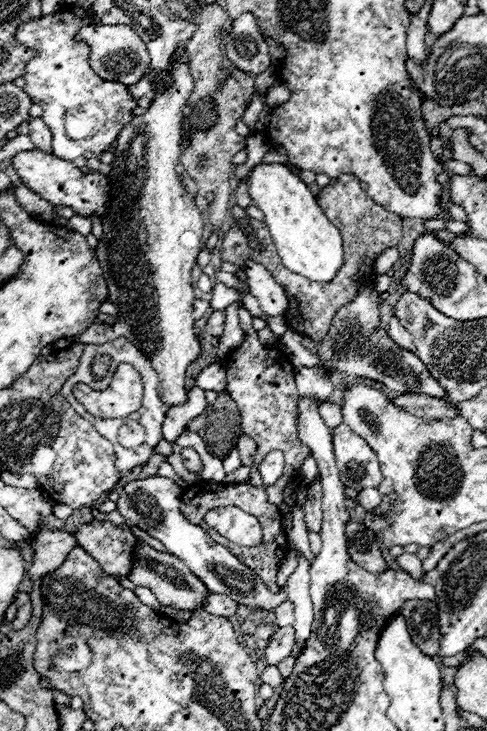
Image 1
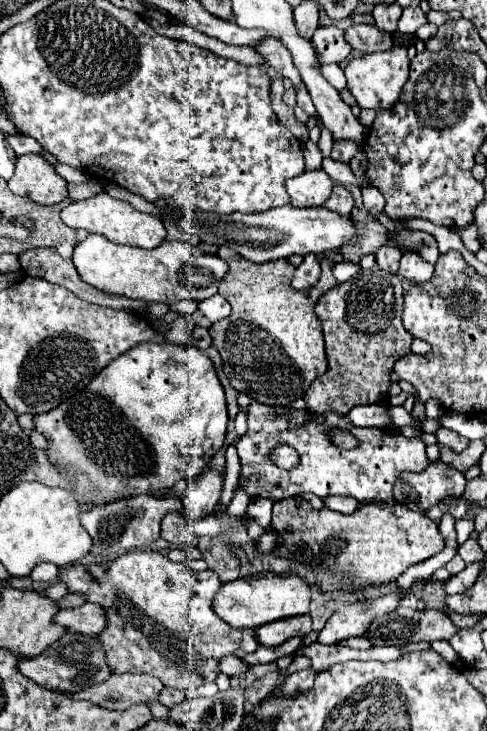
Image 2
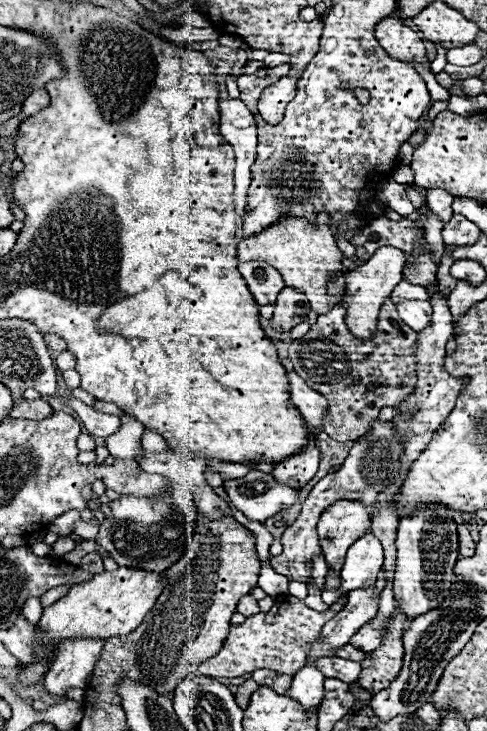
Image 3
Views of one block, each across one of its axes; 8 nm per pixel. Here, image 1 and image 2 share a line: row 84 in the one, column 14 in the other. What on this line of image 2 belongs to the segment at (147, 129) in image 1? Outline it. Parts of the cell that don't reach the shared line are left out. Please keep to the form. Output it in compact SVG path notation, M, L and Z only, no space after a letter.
M40 154L18 156L8 186L14 194L28 196L36 204L58 204L68 196L68 182Z

